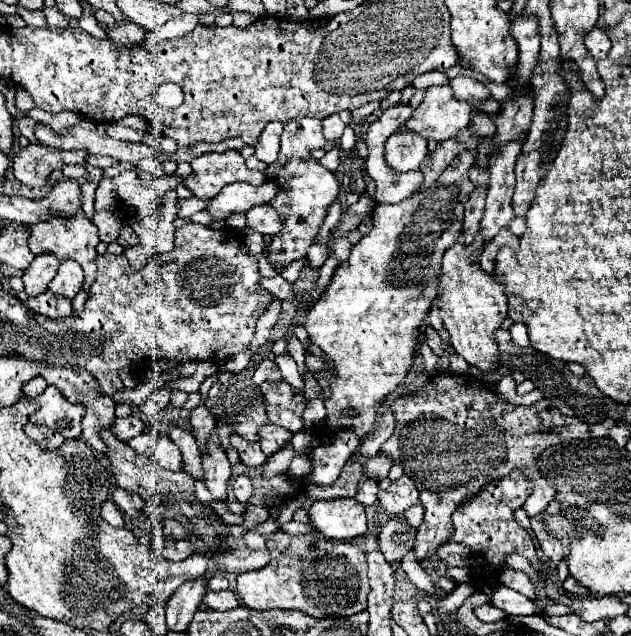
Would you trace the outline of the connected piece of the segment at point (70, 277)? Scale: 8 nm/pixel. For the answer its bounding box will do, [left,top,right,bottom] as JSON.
[48,262,82,298]

